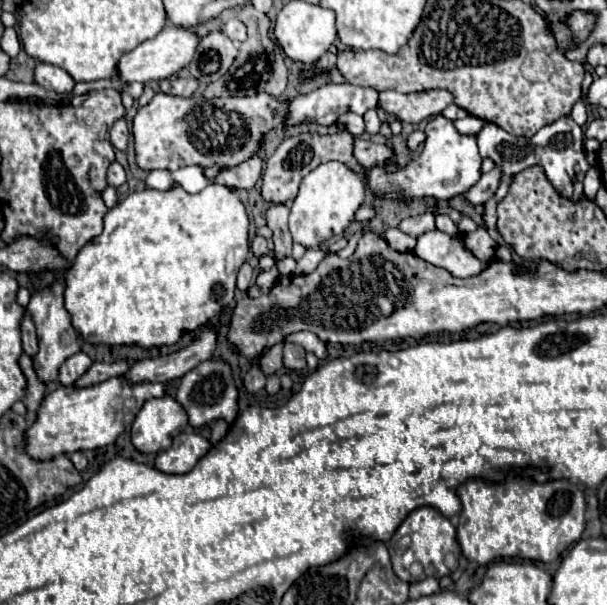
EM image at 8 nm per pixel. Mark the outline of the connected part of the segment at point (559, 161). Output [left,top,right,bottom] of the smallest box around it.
[477,117,589,229]

